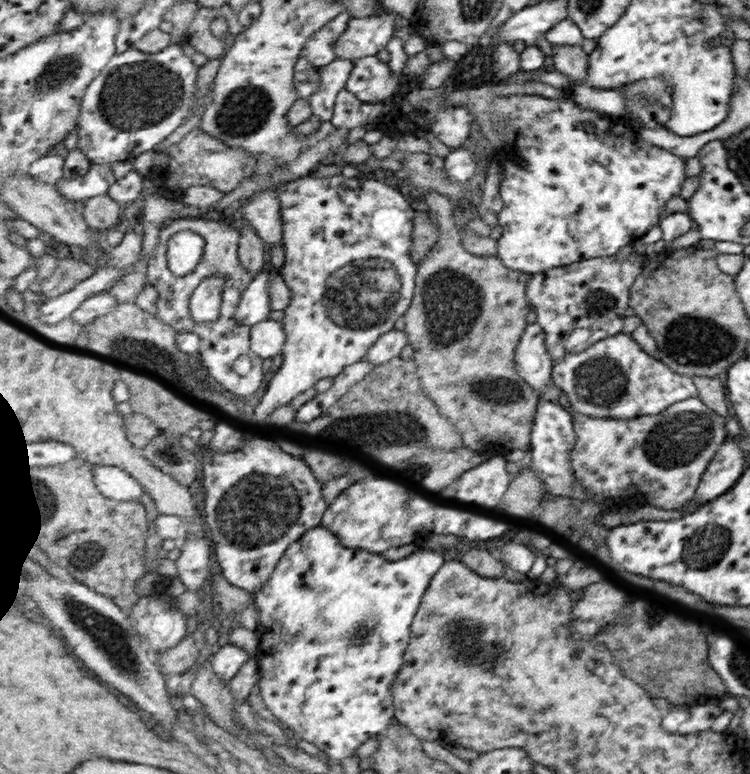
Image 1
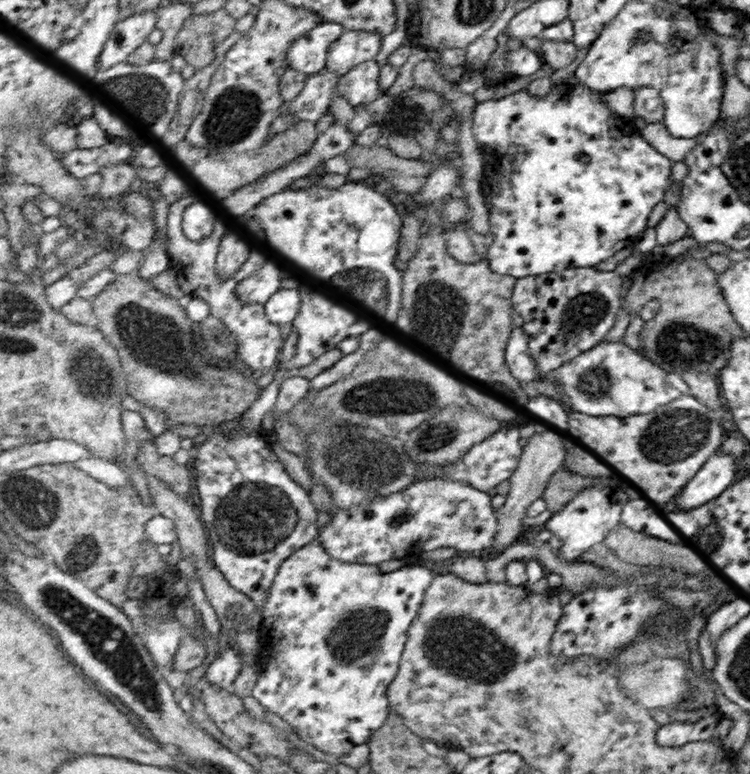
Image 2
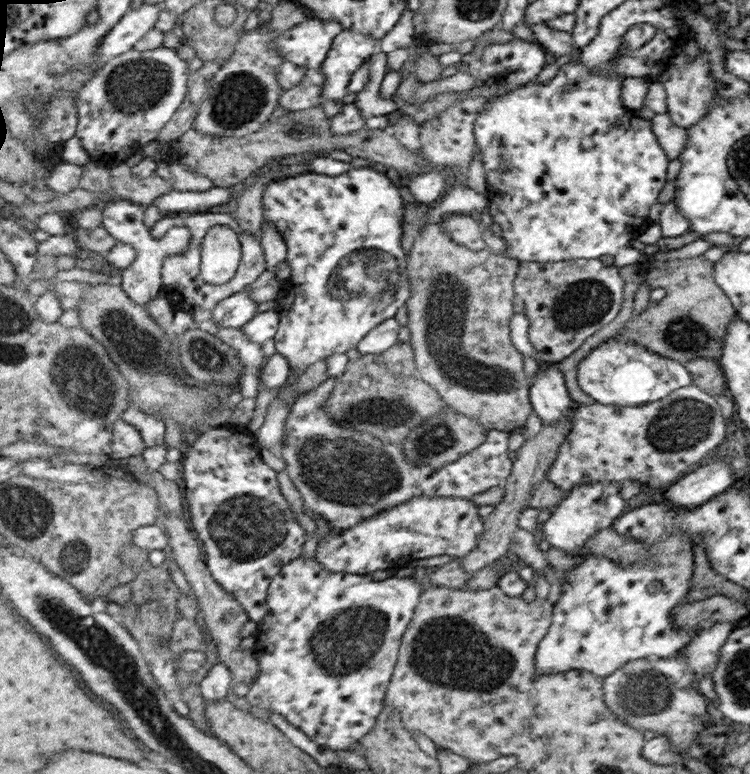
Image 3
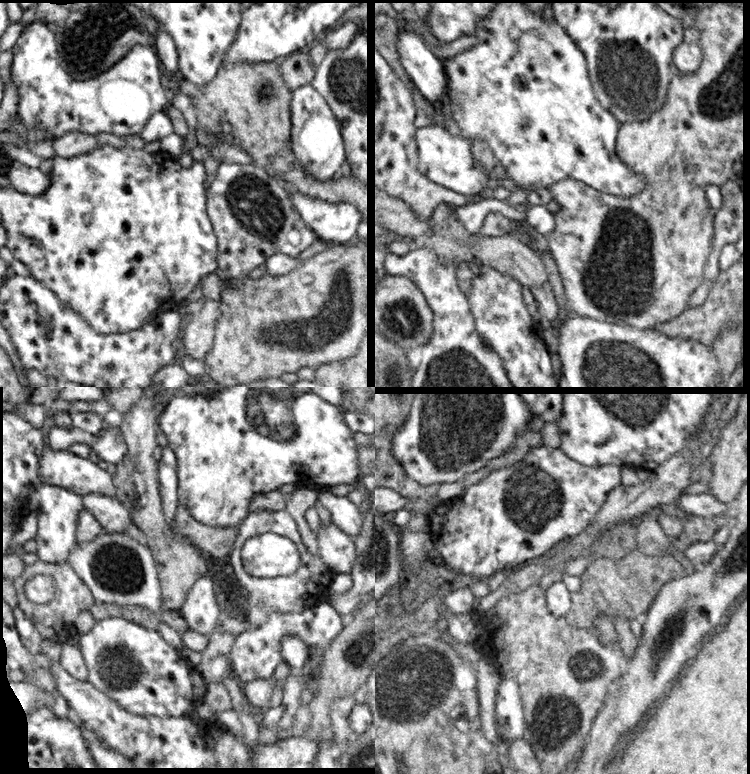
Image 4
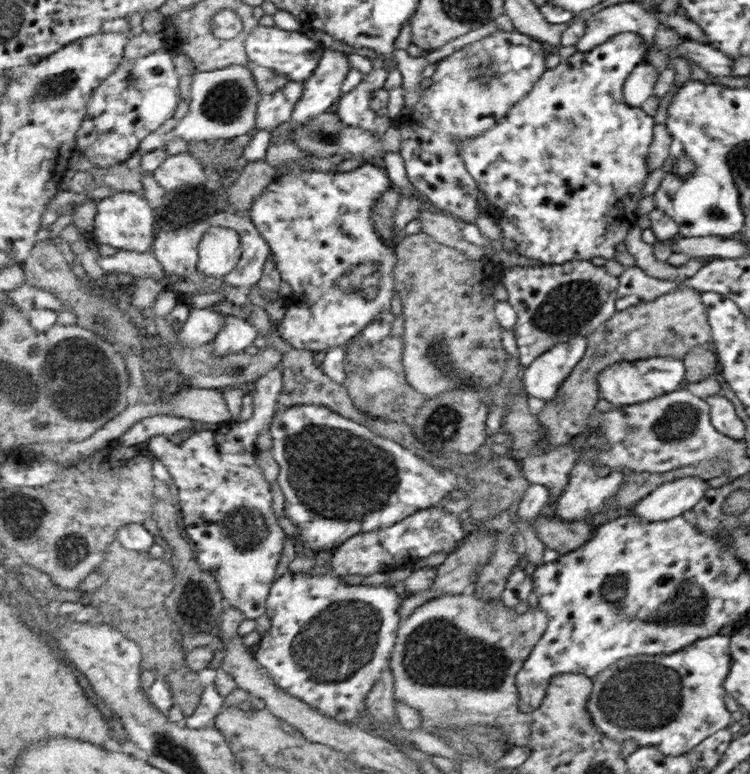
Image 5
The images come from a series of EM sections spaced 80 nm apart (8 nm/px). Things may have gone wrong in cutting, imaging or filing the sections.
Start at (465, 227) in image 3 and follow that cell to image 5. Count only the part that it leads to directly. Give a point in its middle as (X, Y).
(446, 229)

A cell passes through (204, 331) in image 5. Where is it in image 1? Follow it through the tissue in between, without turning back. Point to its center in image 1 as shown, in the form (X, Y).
(256, 306)

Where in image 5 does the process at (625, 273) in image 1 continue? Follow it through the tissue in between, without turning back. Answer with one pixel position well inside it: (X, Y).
(571, 299)

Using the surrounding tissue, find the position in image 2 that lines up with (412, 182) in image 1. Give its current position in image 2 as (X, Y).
(406, 189)

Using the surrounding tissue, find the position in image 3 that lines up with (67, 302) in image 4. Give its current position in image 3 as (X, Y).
(511, 106)

